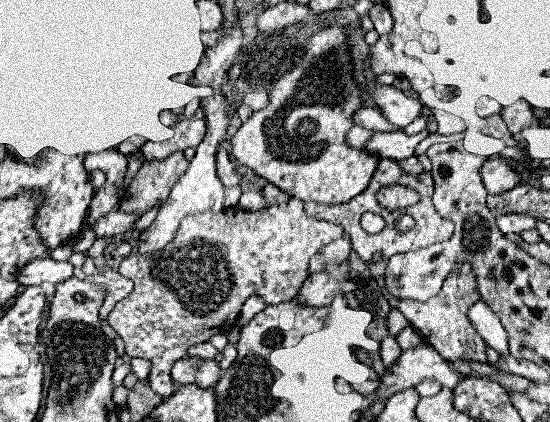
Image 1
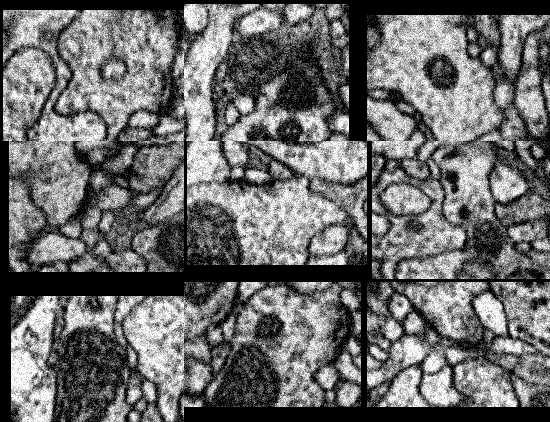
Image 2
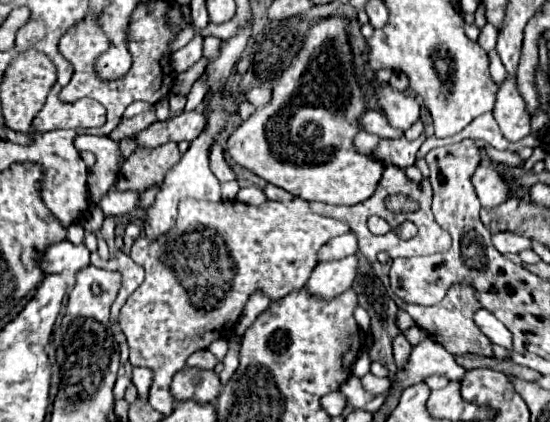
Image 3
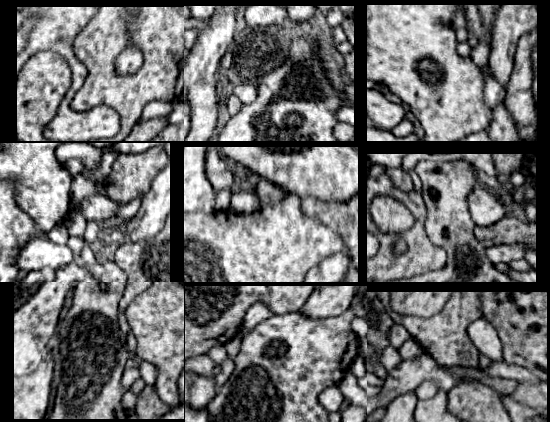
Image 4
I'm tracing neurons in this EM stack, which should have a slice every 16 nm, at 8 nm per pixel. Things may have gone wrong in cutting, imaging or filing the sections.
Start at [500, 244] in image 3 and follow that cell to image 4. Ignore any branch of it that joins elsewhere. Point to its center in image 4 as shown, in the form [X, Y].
[503, 253]

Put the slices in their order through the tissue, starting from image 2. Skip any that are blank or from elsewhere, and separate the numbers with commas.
2, 4, 1, 3

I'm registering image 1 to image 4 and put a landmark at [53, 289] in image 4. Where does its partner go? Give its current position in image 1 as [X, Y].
[27, 305]

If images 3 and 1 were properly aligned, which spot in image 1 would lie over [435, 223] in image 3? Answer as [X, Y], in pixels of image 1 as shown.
[436, 213]

